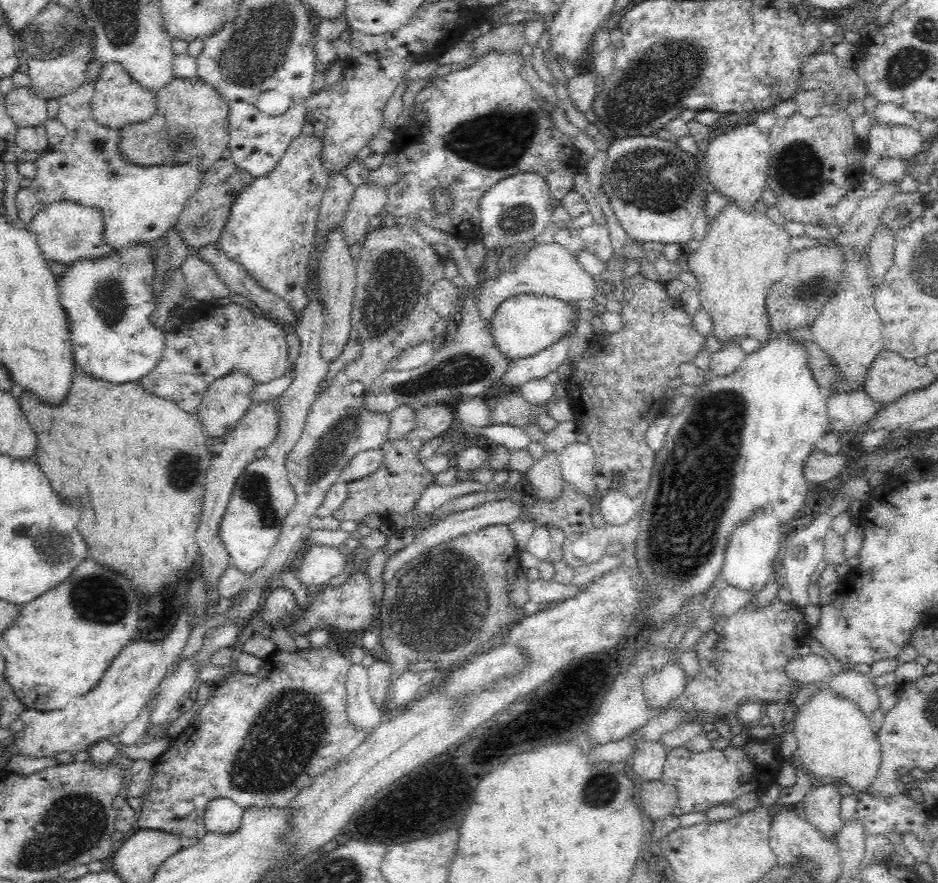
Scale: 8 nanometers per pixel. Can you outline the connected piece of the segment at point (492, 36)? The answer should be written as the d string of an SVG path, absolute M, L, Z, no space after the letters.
M520 20L492 27L486 34L475 38L471 45L473 54L482 56L490 50L498 52L519 52L527 44L525 37L525 24L532 20Z

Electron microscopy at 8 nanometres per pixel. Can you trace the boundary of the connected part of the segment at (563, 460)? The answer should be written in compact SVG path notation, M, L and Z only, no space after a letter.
M572 442L558 453L561 473L576 492L595 500L598 492L592 481L592 470L596 460L593 448L587 442Z

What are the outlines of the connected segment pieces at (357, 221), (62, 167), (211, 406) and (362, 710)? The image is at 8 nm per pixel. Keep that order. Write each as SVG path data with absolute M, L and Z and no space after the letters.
M368 180L355 188L353 199L350 202L344 222L341 224L346 242L350 247L352 244L361 243L361 241L366 238L366 234L368 234L368 220L385 211L388 197L389 190L385 186L380 186L372 180Z
M86 82L80 87L77 87L72 93L64 94L60 96L58 100L60 101L60 109L58 112L57 119L67 128L66 137L60 142L60 144L49 149L47 153L41 154L41 158L36 160L37 173L33 178L30 186L28 188L21 188L16 194L16 207L20 213L20 220L26 226L36 214L39 214L40 210L43 210L46 206L52 205L58 200L70 200L71 202L80 203L80 205L92 206L100 209L104 213L104 240L106 244L109 244L114 248L124 248L128 244L134 244L134 242L149 242L154 240L154 238L160 238L160 236L165 237L166 231L174 226L180 214L186 208L188 199L198 190L201 185L202 177L204 177L204 170L199 169L199 158L200 156L194 156L192 160L184 162L184 164L160 164L160 166L140 166L139 164L134 164L130 162L120 151L120 142L122 142L122 130L120 128L108 128L107 126L102 126L96 122L94 115L92 115L92 100L94 100L94 92L96 92L96 82Z
M232 370L232 372L228 372L228 374L217 378L217 380L206 389L202 404L197 410L196 415L204 427L204 432L207 437L214 436L218 438L224 436L240 422L240 419L246 414L246 410L248 410L253 403L251 392L258 383L260 382L254 380L245 372Z
M362 663L350 664L346 683L348 718L369 734L386 717L370 695L367 668Z

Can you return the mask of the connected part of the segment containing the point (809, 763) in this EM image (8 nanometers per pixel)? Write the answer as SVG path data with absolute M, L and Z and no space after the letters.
M830 688L817 691L806 703L795 709L797 714L790 725L793 727L792 732L797 742L795 752L802 759L804 766L814 776L842 778L845 784L849 784L856 790L857 794L868 790L868 786L876 778L881 763L881 744L876 732L872 731L867 714L864 714L854 701L834 693Z

